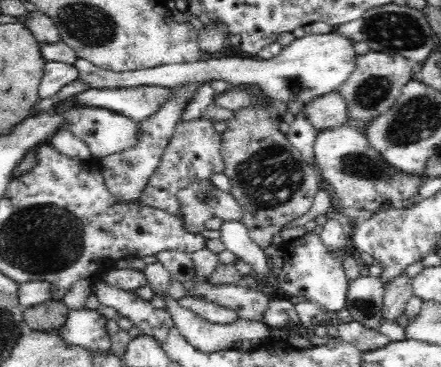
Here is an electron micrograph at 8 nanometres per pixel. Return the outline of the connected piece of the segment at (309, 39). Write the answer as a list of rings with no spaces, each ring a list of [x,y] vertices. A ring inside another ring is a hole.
[[[331,31],[325,34],[305,34],[301,38],[295,38],[293,43],[284,46],[276,57],[267,60],[257,60],[249,56],[219,57],[219,59],[209,58],[207,61],[196,60],[136,71],[113,72],[97,67],[87,59],[79,57],[75,67],[79,73],[77,80],[87,84],[89,89],[135,89],[135,87],[147,85],[177,88],[196,82],[206,84],[214,80],[223,80],[231,87],[247,88],[248,85],[254,84],[261,89],[265,97],[279,103],[288,104],[292,101],[299,101],[309,104],[313,99],[337,92],[356,69],[356,57],[353,40]]]

